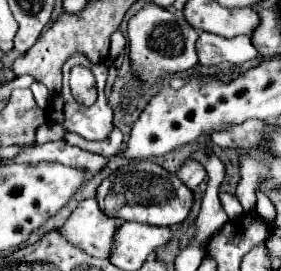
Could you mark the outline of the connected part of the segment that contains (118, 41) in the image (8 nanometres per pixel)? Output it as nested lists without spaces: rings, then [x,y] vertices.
[[[116,31],[112,35],[112,43],[110,43],[110,59],[116,59],[122,51],[124,51],[124,45],[126,45],[126,39],[120,31]]]

